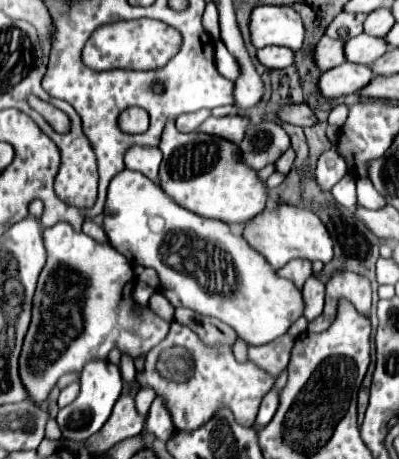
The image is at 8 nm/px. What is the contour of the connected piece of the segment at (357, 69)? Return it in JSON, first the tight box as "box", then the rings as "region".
{"box":[319,63,373,99],"region":[[[343,63],[331,71],[321,73],[319,77],[319,93],[327,99],[339,99],[349,93],[357,93],[371,81],[373,73],[367,65]]]}

